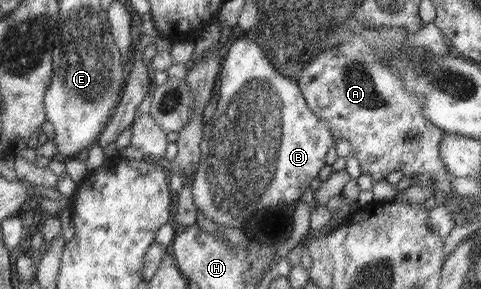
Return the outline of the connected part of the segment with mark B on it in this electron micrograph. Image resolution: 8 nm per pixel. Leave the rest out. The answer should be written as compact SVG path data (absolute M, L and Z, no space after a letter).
M252 35L233 39L222 55L217 78L219 100L211 124L204 128L201 160L191 193L195 207L209 221L239 228L257 206L269 208L278 204L288 209L297 201L325 166L333 132L309 108L297 82L280 74Z

